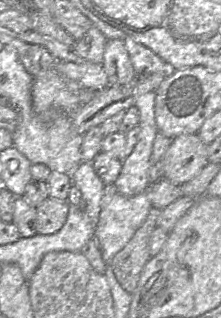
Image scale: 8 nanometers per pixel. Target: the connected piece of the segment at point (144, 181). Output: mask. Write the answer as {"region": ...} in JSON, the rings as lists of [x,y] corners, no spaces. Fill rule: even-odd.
{"region":[[[156,91],[137,97],[135,106],[140,112],[138,141],[131,154],[123,160],[122,168],[114,182],[124,196],[135,196],[150,188],[149,166],[153,143],[158,134],[155,120]]]}

